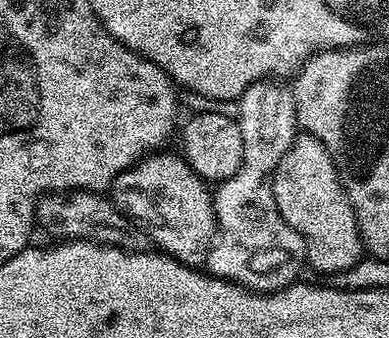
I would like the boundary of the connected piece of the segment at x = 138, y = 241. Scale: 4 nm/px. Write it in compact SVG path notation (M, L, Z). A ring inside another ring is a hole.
M71 191L66 198L63 202L61 196L48 195L41 198L35 208L37 220L41 226L43 223L55 239L89 239L95 243L108 243L112 247L124 247L128 251L147 250L147 236L105 194L97 191Z

